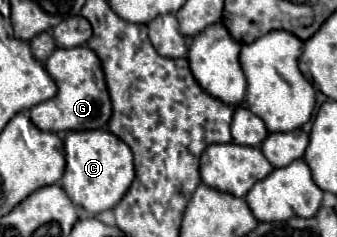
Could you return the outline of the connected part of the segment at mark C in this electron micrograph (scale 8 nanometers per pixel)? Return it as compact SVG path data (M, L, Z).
M85 130L85 132L67 132L65 136L65 160L67 168L61 178L61 188L91 214L111 210L129 190L135 168L133 154L129 146L107 130Z

